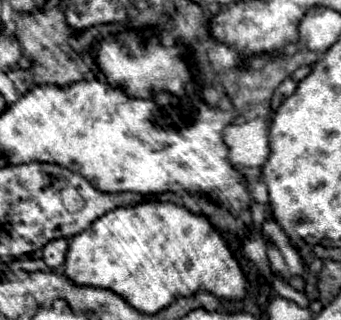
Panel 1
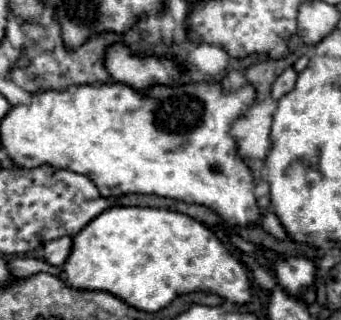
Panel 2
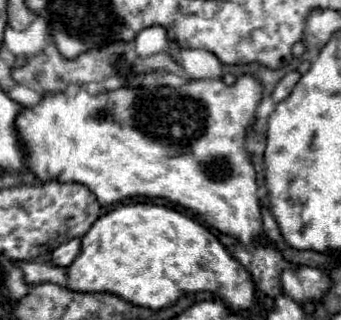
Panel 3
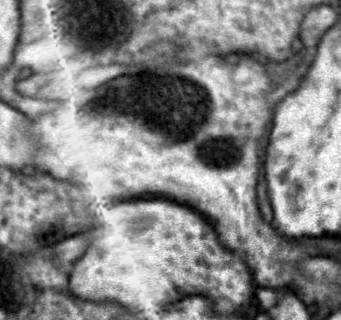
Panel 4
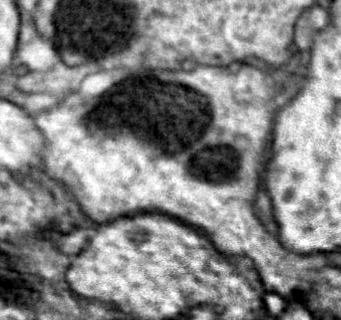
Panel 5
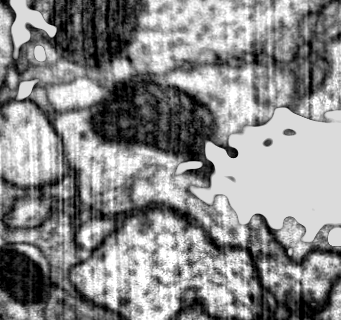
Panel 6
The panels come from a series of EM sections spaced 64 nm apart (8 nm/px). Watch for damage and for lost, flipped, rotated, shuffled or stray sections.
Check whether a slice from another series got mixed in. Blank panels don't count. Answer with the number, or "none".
none

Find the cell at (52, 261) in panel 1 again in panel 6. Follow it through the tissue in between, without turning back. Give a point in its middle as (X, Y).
(91, 233)

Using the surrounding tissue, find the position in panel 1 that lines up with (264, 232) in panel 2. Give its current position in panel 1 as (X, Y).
(260, 229)

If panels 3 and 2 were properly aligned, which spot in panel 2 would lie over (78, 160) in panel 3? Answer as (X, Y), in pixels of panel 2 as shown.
(76, 154)

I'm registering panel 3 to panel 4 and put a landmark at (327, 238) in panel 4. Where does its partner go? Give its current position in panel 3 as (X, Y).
(331, 252)

